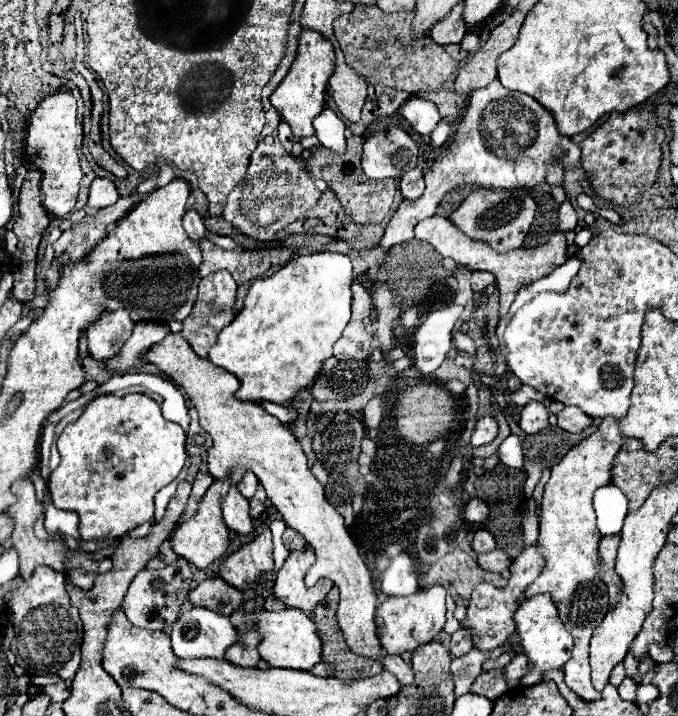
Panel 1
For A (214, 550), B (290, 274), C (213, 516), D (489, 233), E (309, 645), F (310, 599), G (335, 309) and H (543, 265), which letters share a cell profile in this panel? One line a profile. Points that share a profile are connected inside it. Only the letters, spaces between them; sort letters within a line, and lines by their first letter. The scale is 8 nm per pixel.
A C
B G
D
E
F
H

